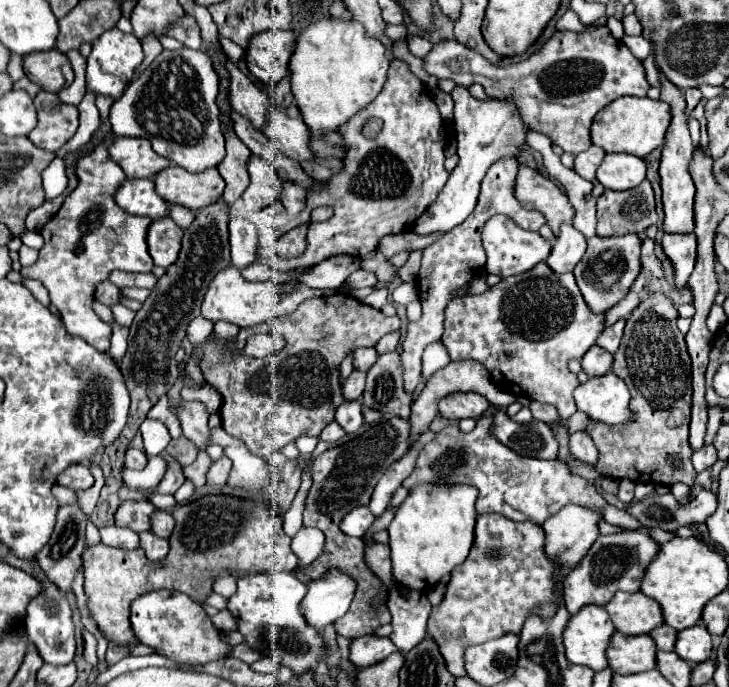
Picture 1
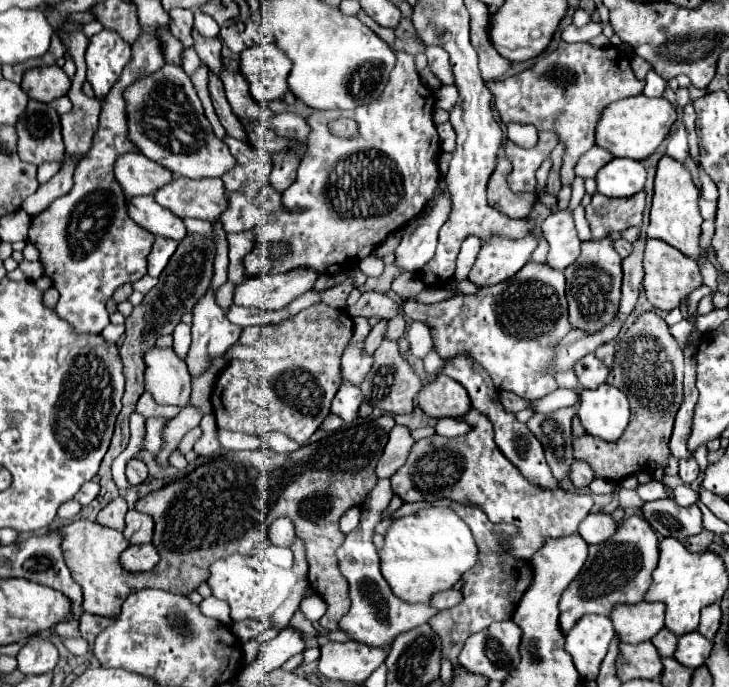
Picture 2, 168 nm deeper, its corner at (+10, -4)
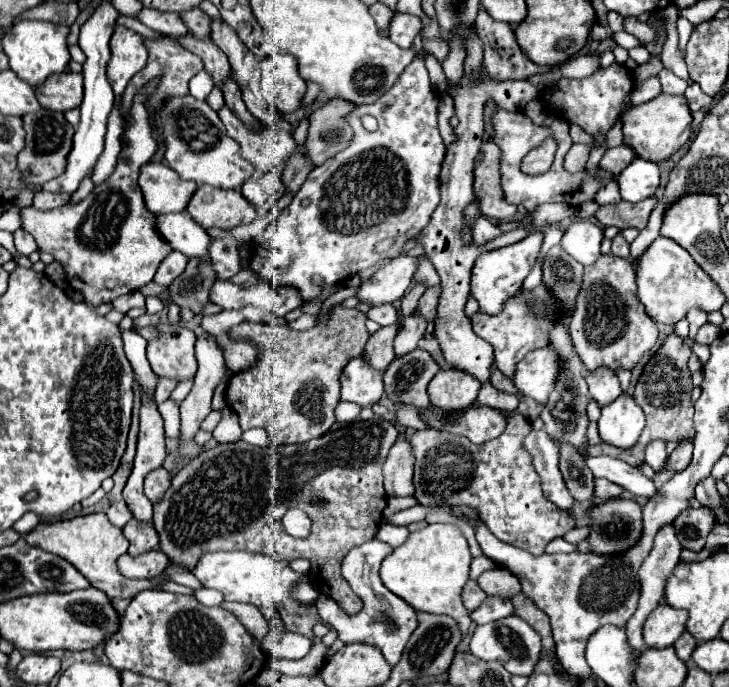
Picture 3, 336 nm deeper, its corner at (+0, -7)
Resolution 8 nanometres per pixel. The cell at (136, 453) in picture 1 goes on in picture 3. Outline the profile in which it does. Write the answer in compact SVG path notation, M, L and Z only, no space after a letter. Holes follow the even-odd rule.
M156 468L148 472L148 476L144 478L144 492L152 502L158 502L160 496L168 490L168 486L170 486L170 474L164 468Z

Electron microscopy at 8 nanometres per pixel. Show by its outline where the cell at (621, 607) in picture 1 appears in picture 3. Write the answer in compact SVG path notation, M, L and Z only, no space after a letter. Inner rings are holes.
M658 604L644 622L644 644L648 648L672 646L678 636L686 630L688 612L670 608L668 604Z

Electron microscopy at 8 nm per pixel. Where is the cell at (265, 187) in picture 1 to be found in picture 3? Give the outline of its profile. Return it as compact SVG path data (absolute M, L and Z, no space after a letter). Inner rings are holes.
M228 106L218 112L224 122L228 136L240 144L242 156L260 172L270 172L276 166L286 164L286 160L296 152L296 142L292 134L266 126L264 132L250 132Z

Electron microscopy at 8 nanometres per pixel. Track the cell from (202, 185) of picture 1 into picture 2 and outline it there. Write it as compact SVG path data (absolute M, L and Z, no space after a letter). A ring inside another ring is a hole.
M178 177L158 189L154 199L178 217L196 217L218 221L228 207L222 179L186 179Z

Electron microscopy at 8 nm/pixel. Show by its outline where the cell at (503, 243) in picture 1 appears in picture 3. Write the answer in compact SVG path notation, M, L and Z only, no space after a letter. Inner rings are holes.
M532 232L524 240L512 244L512 246L492 250L492 252L484 252L478 256L478 260L472 268L470 292L478 300L480 310L484 310L488 314L500 312L504 300L508 300L508 296L512 296L514 292L518 292L522 288L524 278L530 274L536 258L538 258L540 246L542 246L542 232Z

